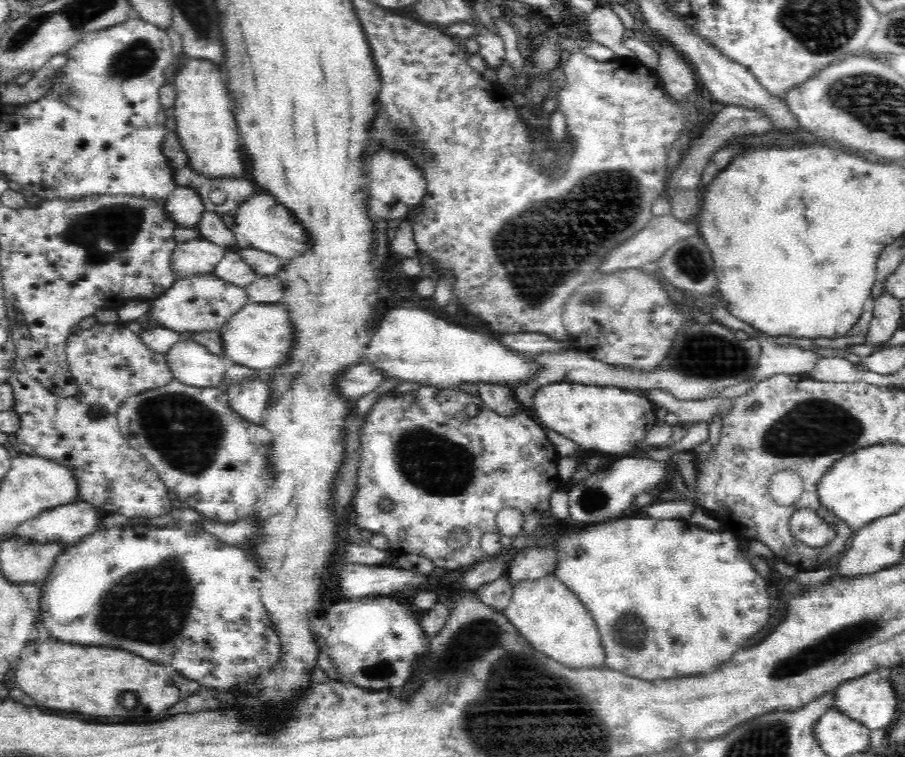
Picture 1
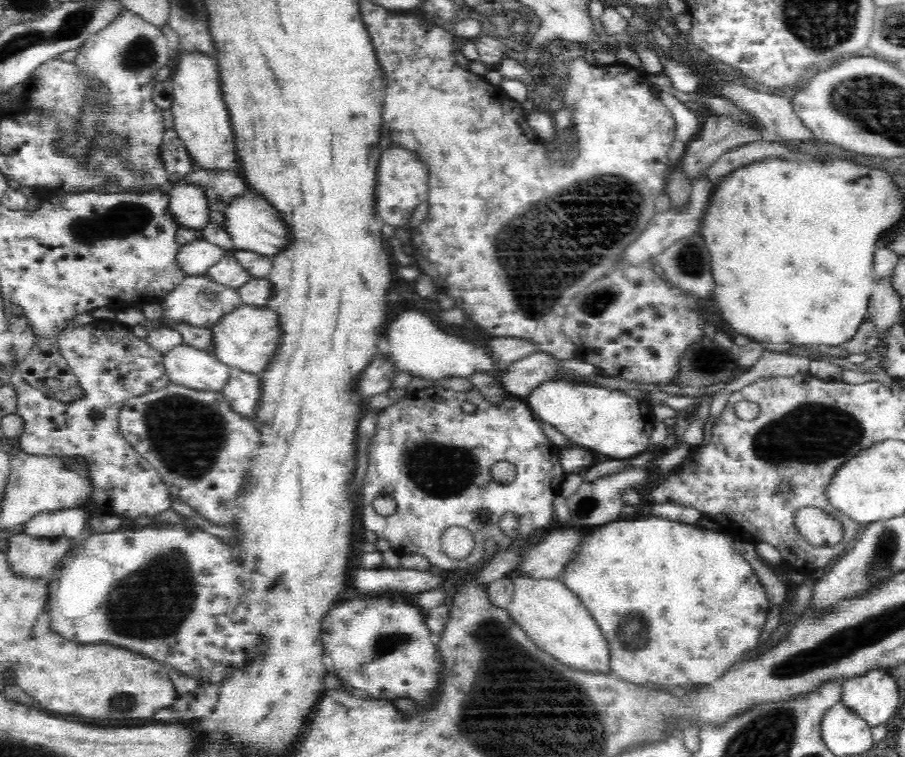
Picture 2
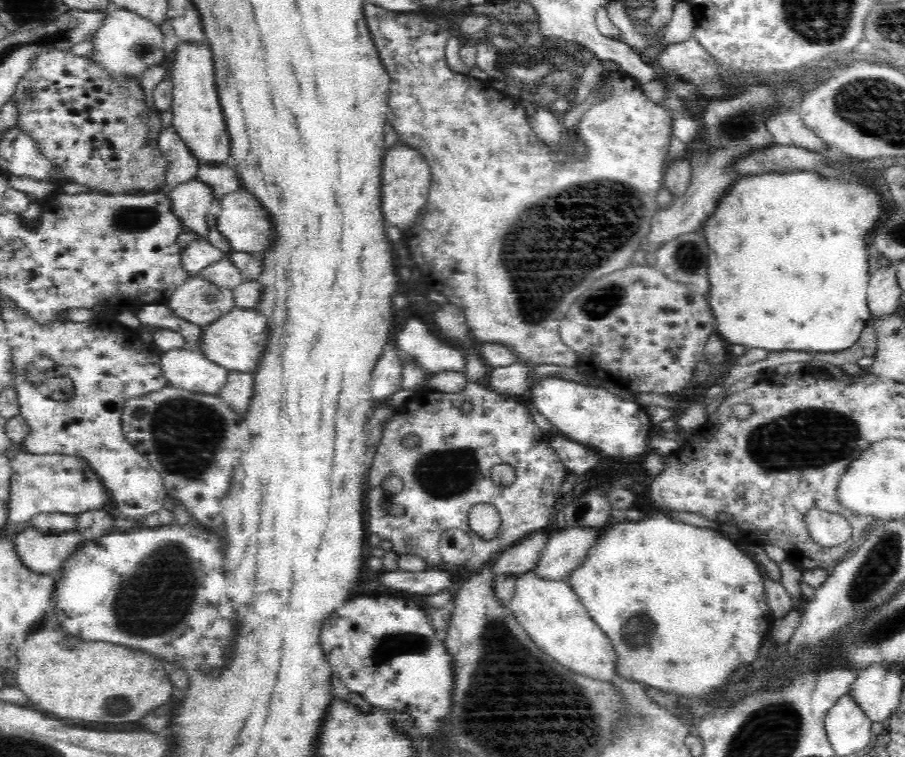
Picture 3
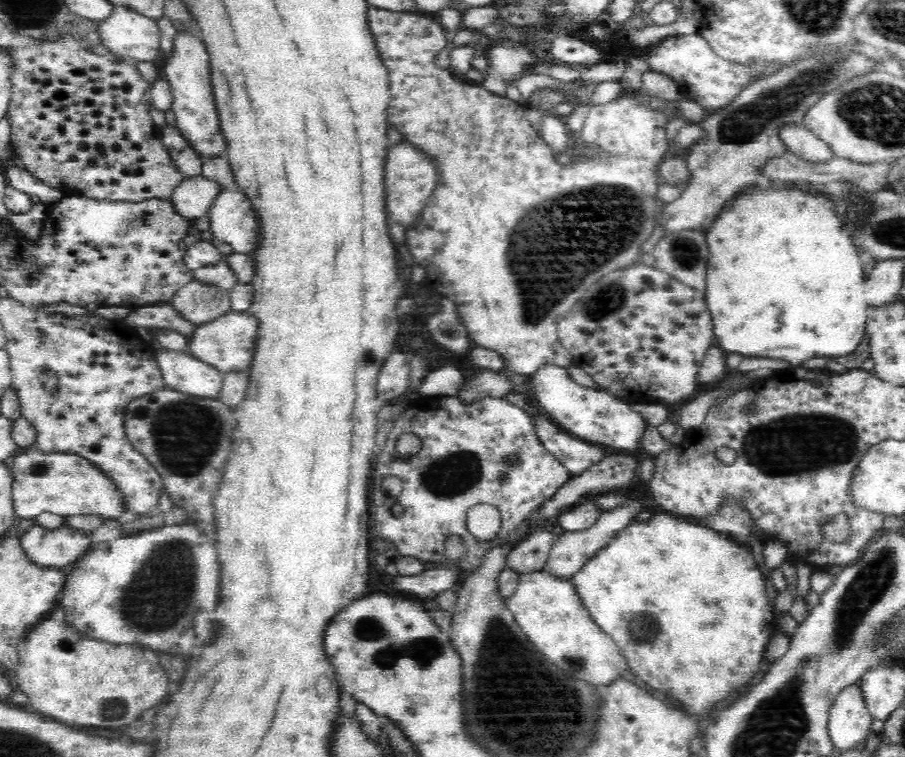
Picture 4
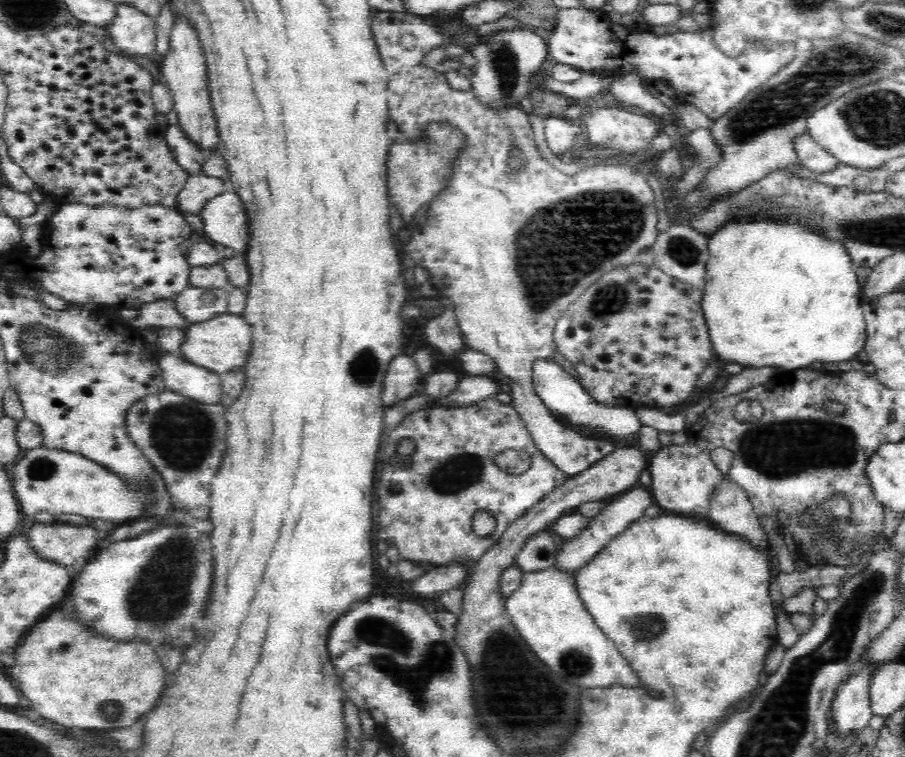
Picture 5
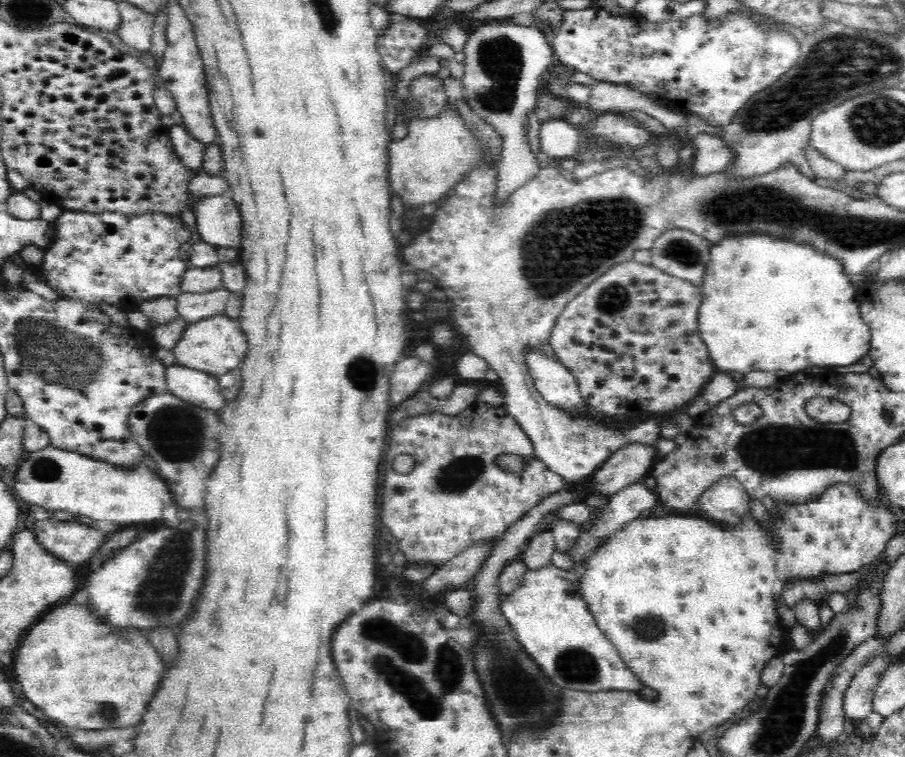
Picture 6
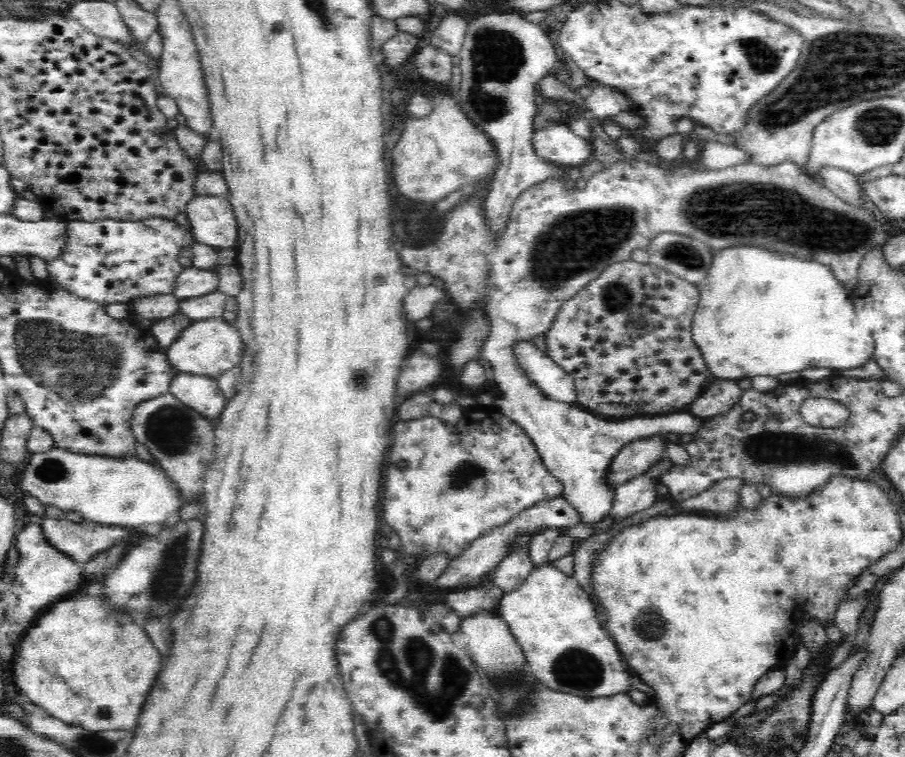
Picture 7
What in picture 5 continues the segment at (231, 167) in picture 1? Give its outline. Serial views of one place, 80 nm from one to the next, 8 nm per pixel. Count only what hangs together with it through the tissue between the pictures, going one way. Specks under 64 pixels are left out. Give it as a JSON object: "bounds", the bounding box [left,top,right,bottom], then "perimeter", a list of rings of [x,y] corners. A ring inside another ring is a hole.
{"bounds":[160,18,221,153],"perimeter":[[[180,18],[173,24],[170,34],[169,50],[162,60],[160,83],[166,84],[173,98],[173,108],[178,115],[179,127],[184,134],[195,142],[206,153],[221,149],[214,111],[208,90],[209,77],[207,74],[206,55],[204,55],[196,30],[190,28],[188,20]]]}

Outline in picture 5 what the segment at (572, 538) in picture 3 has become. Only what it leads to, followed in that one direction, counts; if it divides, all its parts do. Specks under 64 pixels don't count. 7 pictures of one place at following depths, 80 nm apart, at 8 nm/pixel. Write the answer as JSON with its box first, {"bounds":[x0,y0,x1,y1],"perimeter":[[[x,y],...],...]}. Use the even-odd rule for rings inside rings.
{"bounds":[555,485,655,573],"perimeter":[[[638,485],[630,490],[614,496],[609,499],[609,503],[604,506],[604,510],[589,518],[588,526],[578,536],[573,539],[564,541],[560,552],[556,554],[555,565],[558,570],[569,571],[572,573],[577,572],[585,566],[586,562],[594,559],[594,556],[603,549],[604,546],[615,536],[618,536],[623,530],[626,530],[630,523],[638,520],[644,510],[648,510],[650,506],[655,506],[653,494],[649,488]]]}

